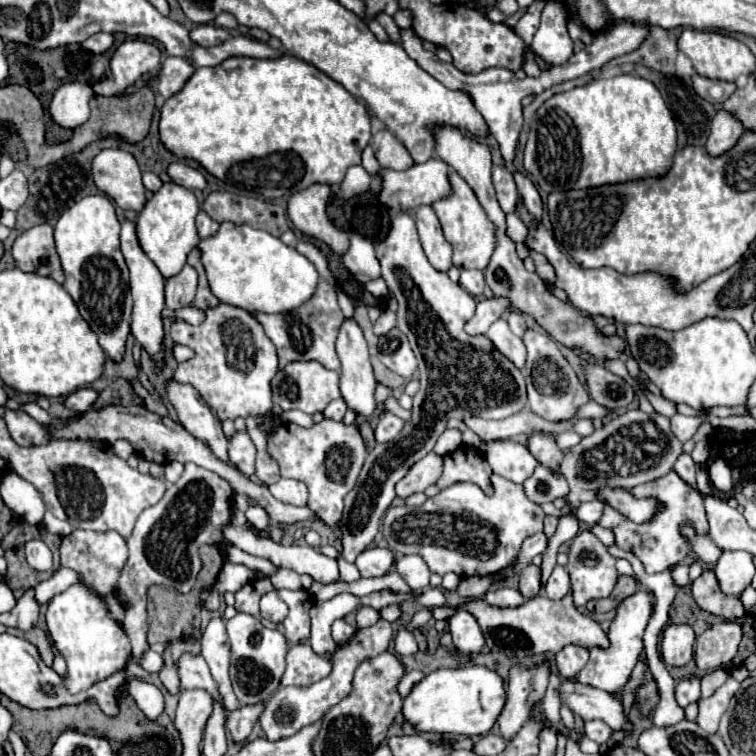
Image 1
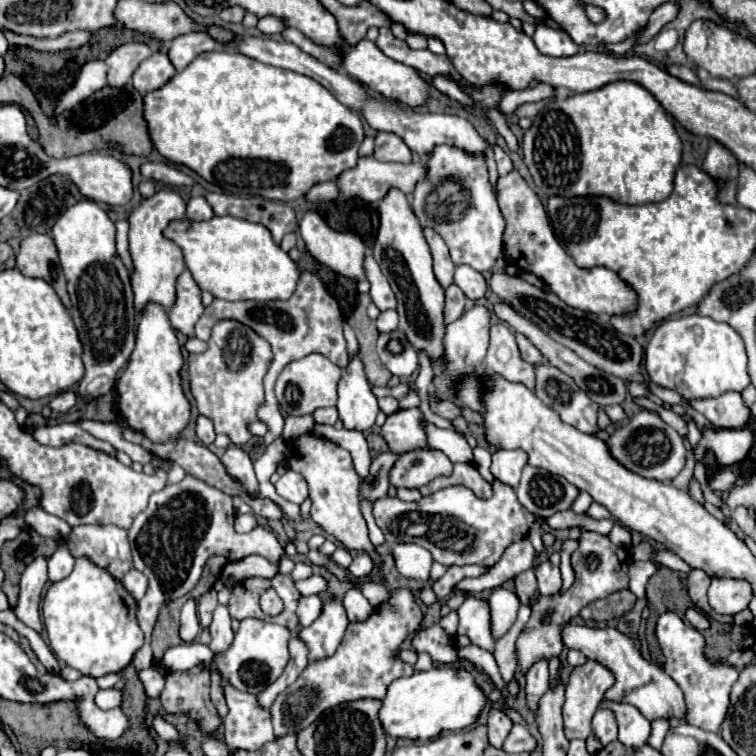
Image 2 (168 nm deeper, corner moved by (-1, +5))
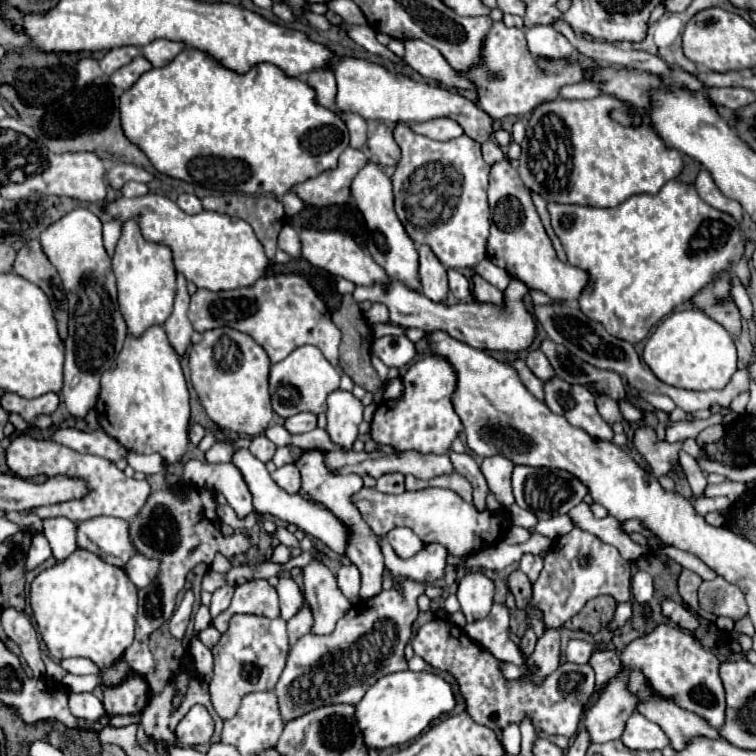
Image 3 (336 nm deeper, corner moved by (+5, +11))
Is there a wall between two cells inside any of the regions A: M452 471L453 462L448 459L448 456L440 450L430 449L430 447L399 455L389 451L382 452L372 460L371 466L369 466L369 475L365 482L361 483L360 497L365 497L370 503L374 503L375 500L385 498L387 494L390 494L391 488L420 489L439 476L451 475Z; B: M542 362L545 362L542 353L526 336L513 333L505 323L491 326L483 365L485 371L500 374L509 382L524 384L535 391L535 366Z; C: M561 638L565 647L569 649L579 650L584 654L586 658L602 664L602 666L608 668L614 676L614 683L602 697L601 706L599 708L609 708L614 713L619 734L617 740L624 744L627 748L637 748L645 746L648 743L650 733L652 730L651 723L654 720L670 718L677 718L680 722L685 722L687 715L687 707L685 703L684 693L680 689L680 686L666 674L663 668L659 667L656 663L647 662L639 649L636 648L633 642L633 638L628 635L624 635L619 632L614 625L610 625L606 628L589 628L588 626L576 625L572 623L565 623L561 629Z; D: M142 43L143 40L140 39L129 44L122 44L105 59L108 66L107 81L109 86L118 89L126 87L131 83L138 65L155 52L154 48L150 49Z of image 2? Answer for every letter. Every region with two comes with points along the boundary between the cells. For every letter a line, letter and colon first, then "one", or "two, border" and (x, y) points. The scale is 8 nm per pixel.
A: two, border (398, 455), (387, 473), (390, 488)
B: two, border (515, 333), (515, 341), (520, 355), (534, 366)
C: two, border (602, 701), (611, 700), (629, 703), (650, 723)
D: one

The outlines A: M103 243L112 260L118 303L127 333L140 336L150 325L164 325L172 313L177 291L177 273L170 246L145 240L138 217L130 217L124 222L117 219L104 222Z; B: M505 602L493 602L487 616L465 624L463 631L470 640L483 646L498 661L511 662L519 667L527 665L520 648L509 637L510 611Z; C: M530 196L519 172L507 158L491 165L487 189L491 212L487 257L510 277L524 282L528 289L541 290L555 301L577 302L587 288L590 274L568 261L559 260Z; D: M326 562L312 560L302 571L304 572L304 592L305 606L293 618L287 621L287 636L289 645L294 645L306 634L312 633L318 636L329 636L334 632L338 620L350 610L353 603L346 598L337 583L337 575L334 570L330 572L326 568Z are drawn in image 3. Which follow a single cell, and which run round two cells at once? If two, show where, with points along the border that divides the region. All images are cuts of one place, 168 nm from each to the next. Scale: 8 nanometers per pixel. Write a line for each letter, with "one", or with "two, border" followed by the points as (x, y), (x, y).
A: two, border (123, 222), (117, 239), (111, 256)
B: one
C: one
D: two, border (306, 604), (312, 617), (311, 632)

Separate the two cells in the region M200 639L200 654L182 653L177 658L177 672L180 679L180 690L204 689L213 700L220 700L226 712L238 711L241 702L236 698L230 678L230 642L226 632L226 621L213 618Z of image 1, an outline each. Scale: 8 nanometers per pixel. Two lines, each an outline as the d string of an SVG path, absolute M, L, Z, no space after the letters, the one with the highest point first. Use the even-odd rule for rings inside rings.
M213 618L206 627L200 639L200 655L216 681L220 701L226 712L238 711L242 706L236 698L230 678L230 642L226 621L223 618Z
M182 653L176 660L180 690L204 689L213 700L220 700L216 681L205 659L200 654Z

